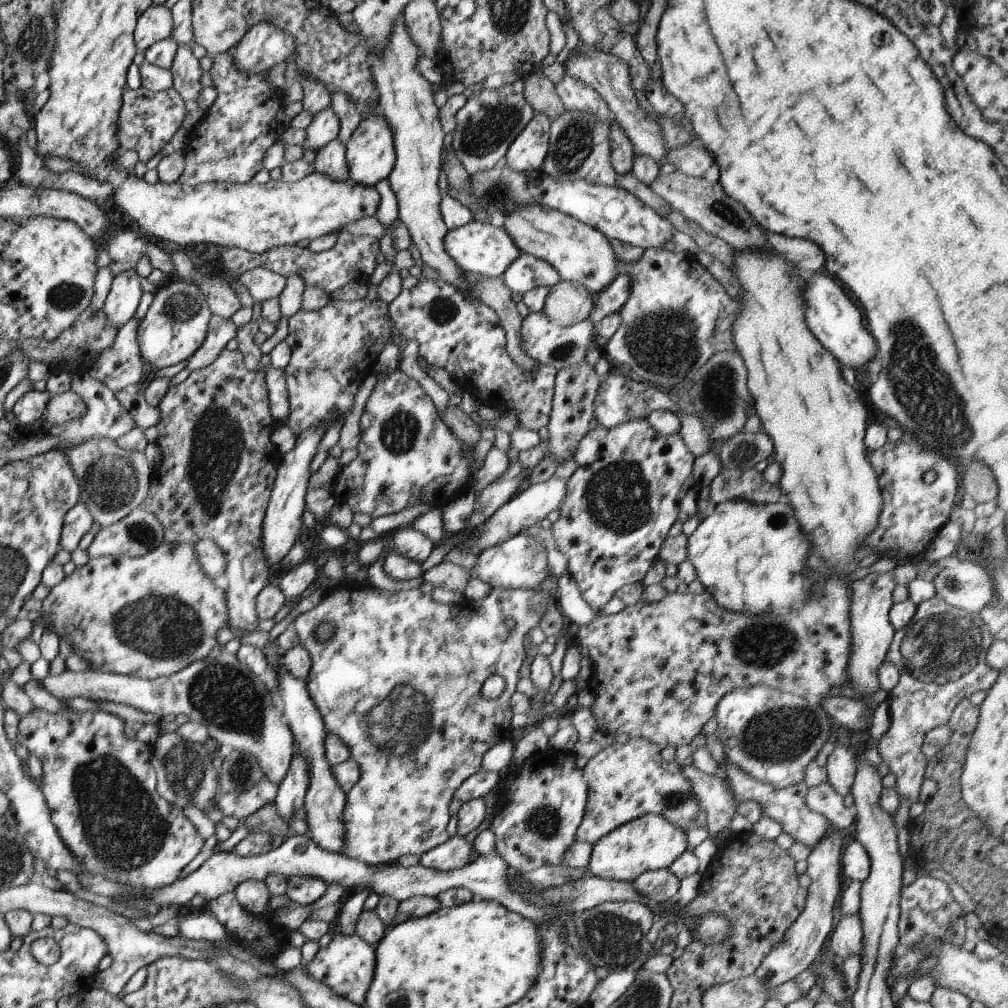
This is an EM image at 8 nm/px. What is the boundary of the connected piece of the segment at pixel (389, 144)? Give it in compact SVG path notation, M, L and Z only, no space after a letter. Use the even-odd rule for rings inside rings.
M379 110L371 116L362 117L344 147L348 176L355 184L375 186L377 182L388 178L389 173L393 170L395 160L393 134L391 134L390 126L387 126L386 119Z

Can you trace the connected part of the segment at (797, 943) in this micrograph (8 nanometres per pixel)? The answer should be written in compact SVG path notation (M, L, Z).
M839 829L825 832L825 836L811 848L805 859L807 865L805 874L809 876L810 884L806 888L807 896L803 910L799 916L783 932L779 946L775 946L755 969L755 976L767 988L775 988L785 981L791 981L820 955L821 944L825 942L827 934L834 926L833 904L839 892L839 868L841 856L841 834Z

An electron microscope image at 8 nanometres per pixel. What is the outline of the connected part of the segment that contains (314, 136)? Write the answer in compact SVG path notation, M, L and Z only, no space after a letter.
M330 106L325 110L317 112L311 119L309 124L305 127L305 142L303 142L303 149L321 150L330 140L335 140L338 135L339 121Z

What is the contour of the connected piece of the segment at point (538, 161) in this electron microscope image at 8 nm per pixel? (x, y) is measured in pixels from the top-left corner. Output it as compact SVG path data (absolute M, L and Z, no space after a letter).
M534 113L533 118L519 131L503 156L511 170L531 172L542 166L549 148L549 125L547 116Z

